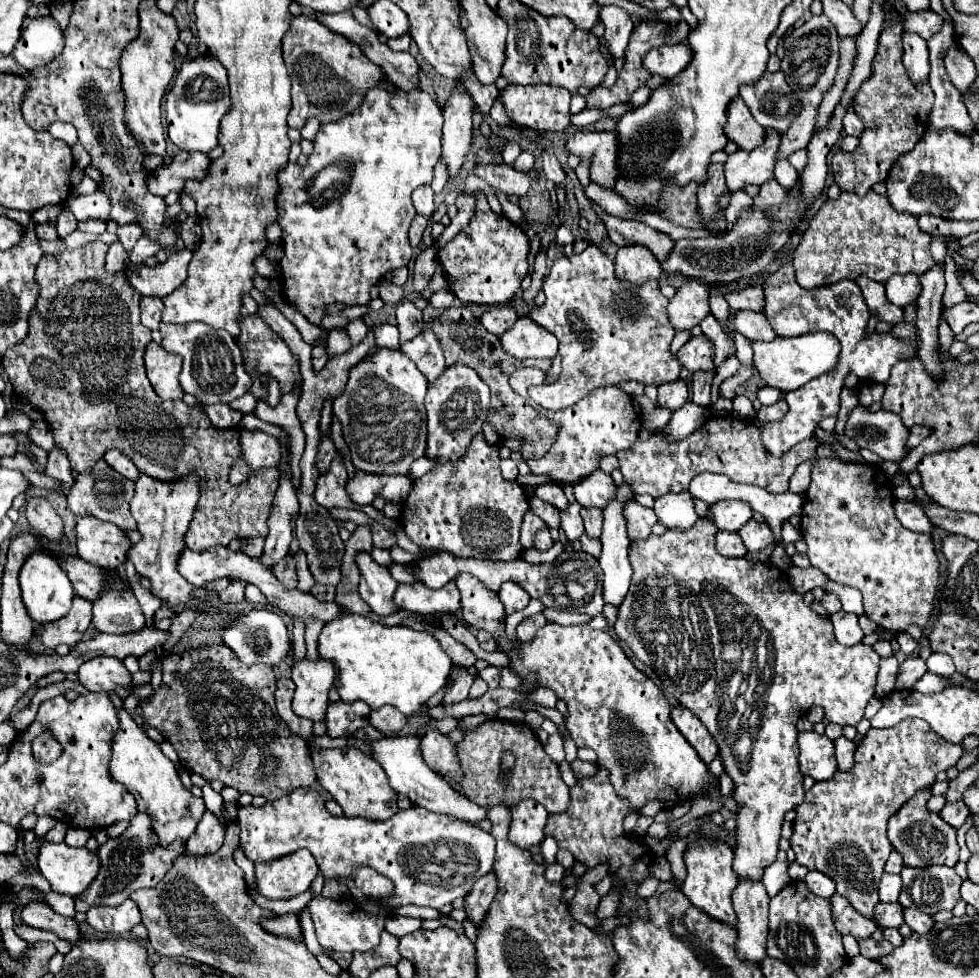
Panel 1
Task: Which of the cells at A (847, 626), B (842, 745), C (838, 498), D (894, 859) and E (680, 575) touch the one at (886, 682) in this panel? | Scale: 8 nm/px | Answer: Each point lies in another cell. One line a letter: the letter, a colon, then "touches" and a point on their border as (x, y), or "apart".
A: apart
B: apart
C: apart
D: apart
E: touches (876, 676)

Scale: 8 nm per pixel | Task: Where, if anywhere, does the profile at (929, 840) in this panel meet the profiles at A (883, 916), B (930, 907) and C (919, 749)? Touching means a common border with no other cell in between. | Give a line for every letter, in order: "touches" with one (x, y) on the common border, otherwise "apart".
A: apart
B: touches (929, 866)
C: touches (896, 812)

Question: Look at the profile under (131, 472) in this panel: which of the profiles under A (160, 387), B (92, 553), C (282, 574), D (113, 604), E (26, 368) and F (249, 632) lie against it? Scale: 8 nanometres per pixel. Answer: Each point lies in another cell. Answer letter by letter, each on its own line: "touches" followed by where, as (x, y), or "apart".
A: apart
B: apart
C: apart
D: apart
E: touches (125, 455)
F: apart

